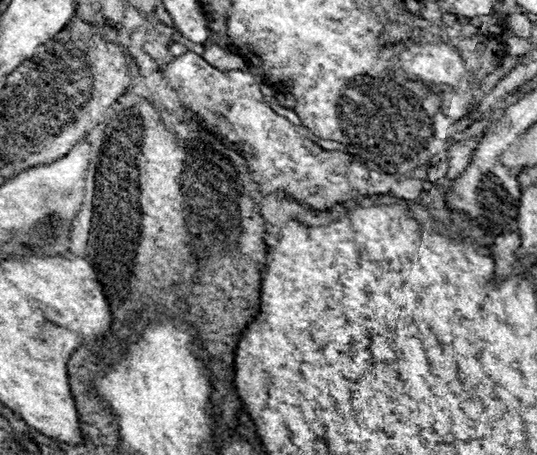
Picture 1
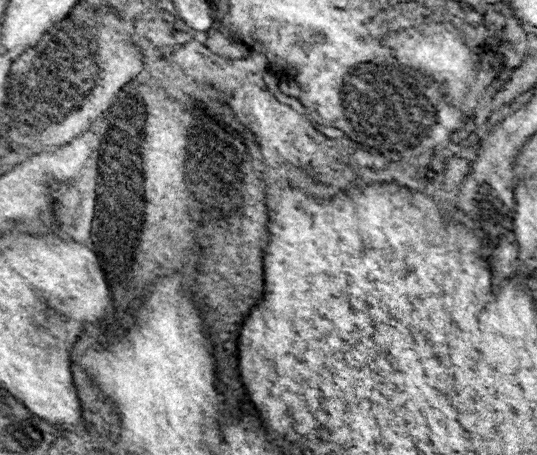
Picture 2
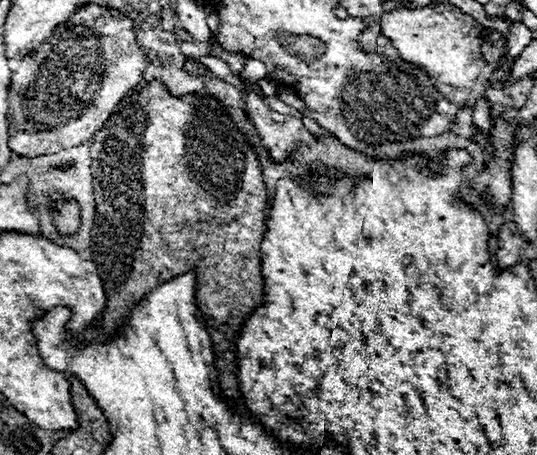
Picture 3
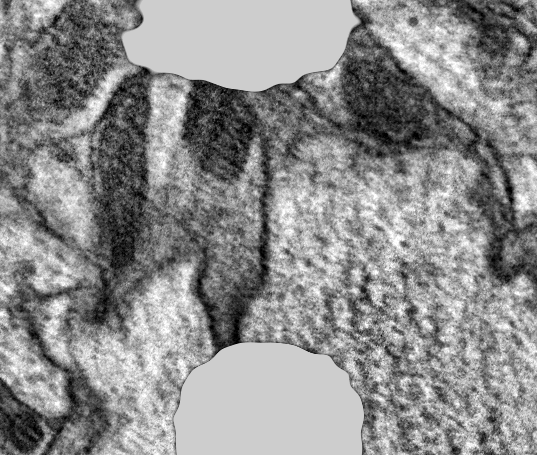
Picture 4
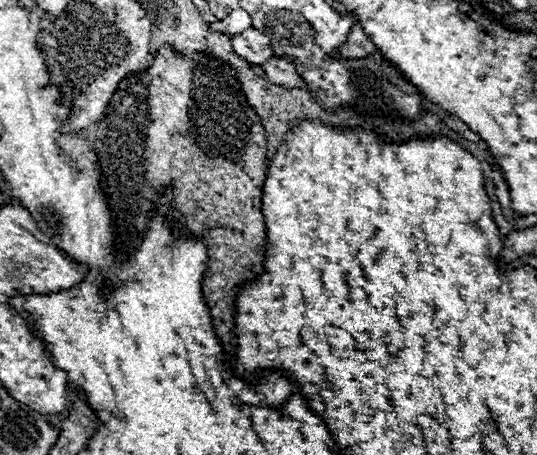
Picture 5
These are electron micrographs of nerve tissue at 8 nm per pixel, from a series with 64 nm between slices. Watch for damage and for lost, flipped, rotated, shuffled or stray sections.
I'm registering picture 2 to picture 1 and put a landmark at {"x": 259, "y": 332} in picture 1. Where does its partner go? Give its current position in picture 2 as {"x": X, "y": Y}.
{"x": 262, "y": 320}

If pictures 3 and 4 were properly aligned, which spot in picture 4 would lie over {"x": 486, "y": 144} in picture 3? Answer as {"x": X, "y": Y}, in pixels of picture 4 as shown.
{"x": 485, "y": 154}

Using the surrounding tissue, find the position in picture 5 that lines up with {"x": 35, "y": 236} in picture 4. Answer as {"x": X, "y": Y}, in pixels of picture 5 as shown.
{"x": 35, "y": 236}

